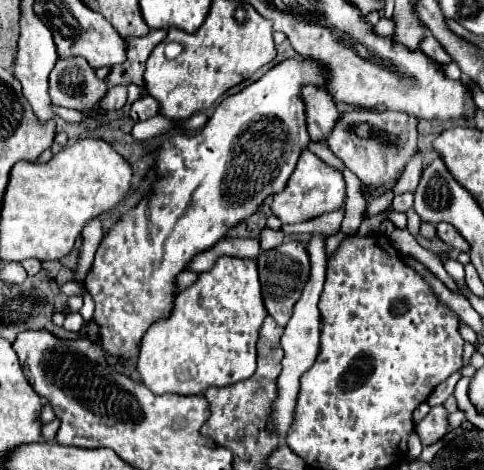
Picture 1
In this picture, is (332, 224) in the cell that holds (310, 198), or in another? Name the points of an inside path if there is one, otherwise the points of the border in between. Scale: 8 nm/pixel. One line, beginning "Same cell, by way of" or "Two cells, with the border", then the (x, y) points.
Two cells, with the border (284, 224), (303, 223), (318, 216), (321, 216), (323, 214), (337, 211), (343, 207)

